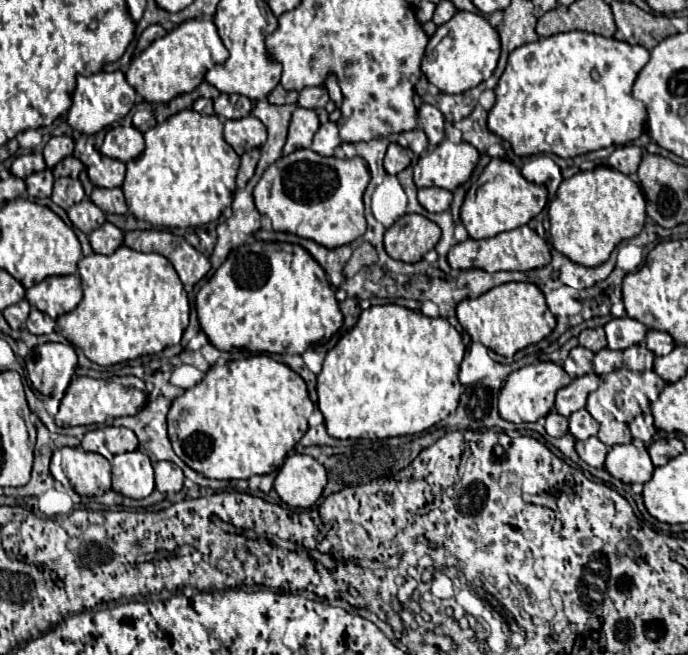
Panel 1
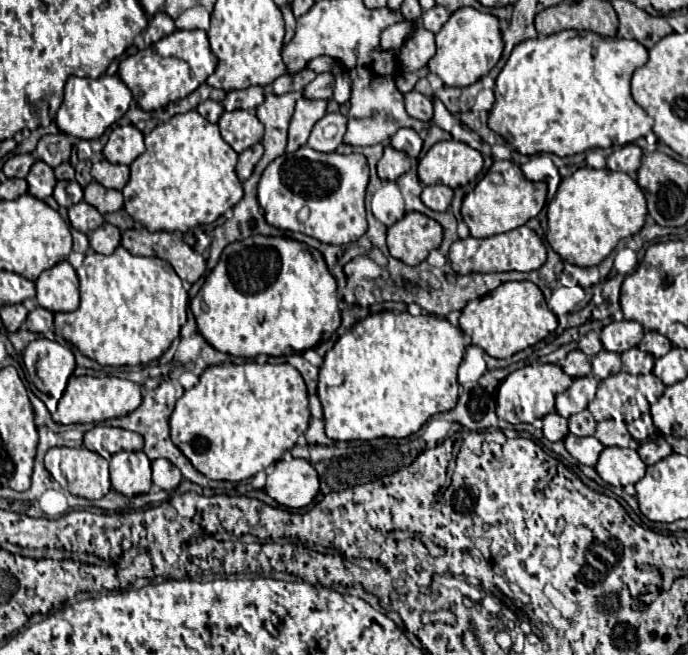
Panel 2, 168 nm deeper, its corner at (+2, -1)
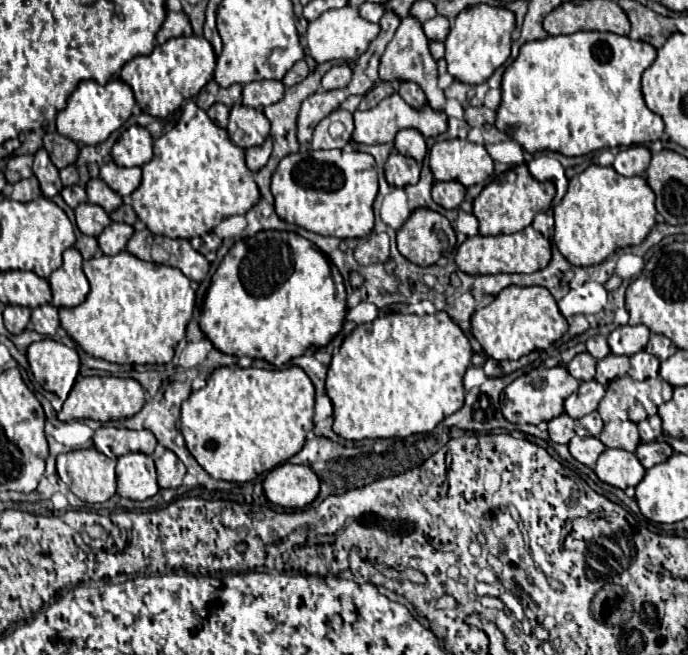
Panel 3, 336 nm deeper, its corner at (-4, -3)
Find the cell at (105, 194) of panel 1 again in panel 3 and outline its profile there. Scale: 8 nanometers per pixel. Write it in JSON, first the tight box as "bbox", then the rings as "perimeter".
{"bbox":[85,178,121,212],"perimeter":[[[93,178],[85,184],[85,190],[87,190],[87,200],[91,204],[97,204],[101,206],[105,212],[113,212],[121,206],[121,196],[117,192],[113,192],[101,178]]]}

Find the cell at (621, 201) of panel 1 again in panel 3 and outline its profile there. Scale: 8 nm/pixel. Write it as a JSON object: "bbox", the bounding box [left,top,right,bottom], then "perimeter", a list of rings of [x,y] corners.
{"bbox":[553,164,655,266],"perimeter":[[[591,164],[585,172],[569,180],[569,190],[563,196],[563,200],[553,208],[555,216],[555,234],[553,240],[559,248],[559,252],[575,266],[593,266],[601,264],[607,256],[615,254],[617,248],[627,248],[627,246],[639,246],[649,230],[655,226],[655,194],[647,180],[643,176],[621,176],[615,172],[613,166],[597,166]]]}

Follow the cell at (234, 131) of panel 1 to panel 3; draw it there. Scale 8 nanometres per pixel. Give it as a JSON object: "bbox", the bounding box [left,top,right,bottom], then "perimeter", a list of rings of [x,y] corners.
{"bbox":[229,106,269,148],"perimeter":[[[249,106],[234,107],[229,116],[229,138],[241,148],[263,144],[269,134],[269,120],[263,112]]]}

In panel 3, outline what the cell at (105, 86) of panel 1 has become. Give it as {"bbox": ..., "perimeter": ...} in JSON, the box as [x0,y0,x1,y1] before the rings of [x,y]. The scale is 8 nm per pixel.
{"bbox":[57,80,133,144],"perimeter":[[[93,80],[81,82],[69,96],[67,106],[57,114],[57,132],[75,140],[77,144],[101,144],[111,136],[111,132],[115,132],[129,120],[133,106],[133,92],[121,80],[113,80],[105,86],[99,86]]]}

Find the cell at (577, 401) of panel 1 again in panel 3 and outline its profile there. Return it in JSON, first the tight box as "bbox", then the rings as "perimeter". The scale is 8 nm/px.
{"bbox":[565,380,605,418],"perimeter":[[[589,380],[589,382],[581,382],[579,390],[573,392],[567,400],[565,400],[565,412],[571,418],[581,418],[593,410],[597,410],[601,398],[605,396],[605,388],[597,382],[597,380]]]}

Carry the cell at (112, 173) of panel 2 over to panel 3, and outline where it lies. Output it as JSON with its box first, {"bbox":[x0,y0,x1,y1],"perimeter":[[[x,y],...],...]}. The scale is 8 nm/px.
{"bbox":[101,162,141,198],"perimeter":[[[109,162],[101,166],[101,178],[111,190],[127,198],[141,184],[141,168],[123,168],[115,162]]]}

